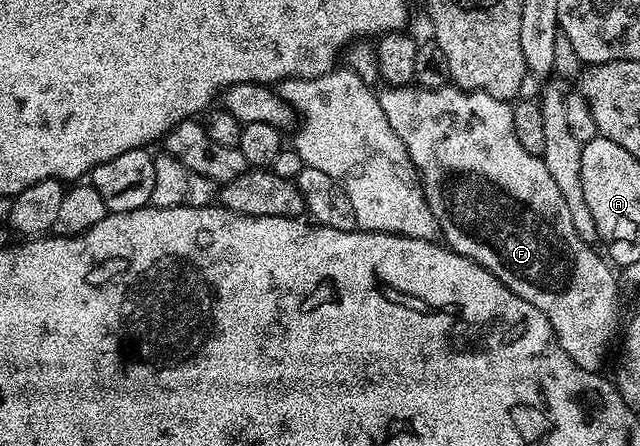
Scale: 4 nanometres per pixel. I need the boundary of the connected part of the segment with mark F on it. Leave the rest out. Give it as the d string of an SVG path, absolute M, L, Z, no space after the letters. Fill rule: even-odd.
M415 85L385 86L383 90L379 92L382 113L386 113L386 121L390 121L390 129L394 129L394 133L398 133L402 145L406 145L406 153L410 157L410 161L416 166L420 177L420 186L424 189L424 199L428 202L430 213L434 213L442 239L444 235L443 242L459 255L465 255L467 259L473 259L478 265L485 267L490 274L498 277L498 281L502 281L502 285L506 285L514 294L522 297L522 301L534 305L534 309L538 309L546 317L546 321L550 321L559 350L566 352L582 369L599 372L600 366L604 363L604 350L611 345L612 338L617 338L618 328L622 323L622 317L620 319L621 284L618 282L617 272L610 266L609 260L601 252L600 256L598 252L594 251L596 249L593 244L582 241L582 237L578 237L578 229L574 229L570 209L566 209L566 201L562 201L562 192L554 182L554 177L550 177L550 169L546 169L543 158L534 153L526 153L526 149L522 149L522 145L514 133L513 104L506 99L490 97L490 93L463 91L462 88L455 85L438 88Z

